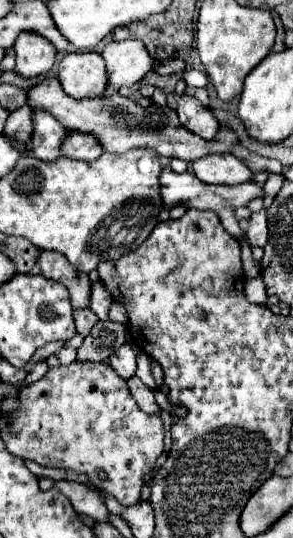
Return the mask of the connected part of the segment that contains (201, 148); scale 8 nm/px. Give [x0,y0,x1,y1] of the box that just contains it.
[27,79,239,163]

